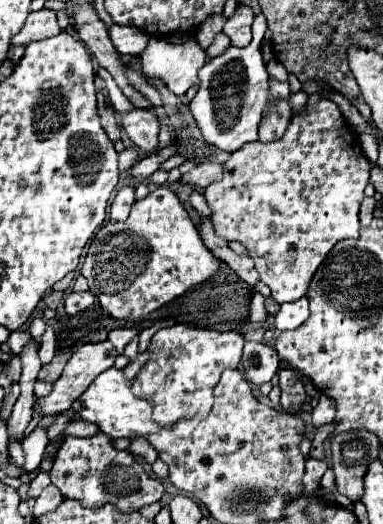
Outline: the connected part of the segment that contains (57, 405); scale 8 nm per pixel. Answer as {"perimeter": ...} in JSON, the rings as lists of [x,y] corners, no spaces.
{"perimeter":[[[104,341],[104,343],[88,343],[88,345],[82,345],[76,353],[72,353],[72,357],[68,359],[66,367],[64,367],[64,373],[60,375],[60,379],[54,383],[54,389],[50,395],[42,397],[42,399],[36,399],[38,405],[40,405],[40,411],[44,417],[56,417],[58,413],[62,411],[68,411],[72,407],[72,401],[78,399],[86,389],[88,385],[94,381],[94,377],[98,377],[98,373],[110,369],[114,365],[118,357],[118,351],[112,347],[110,341]]]}

